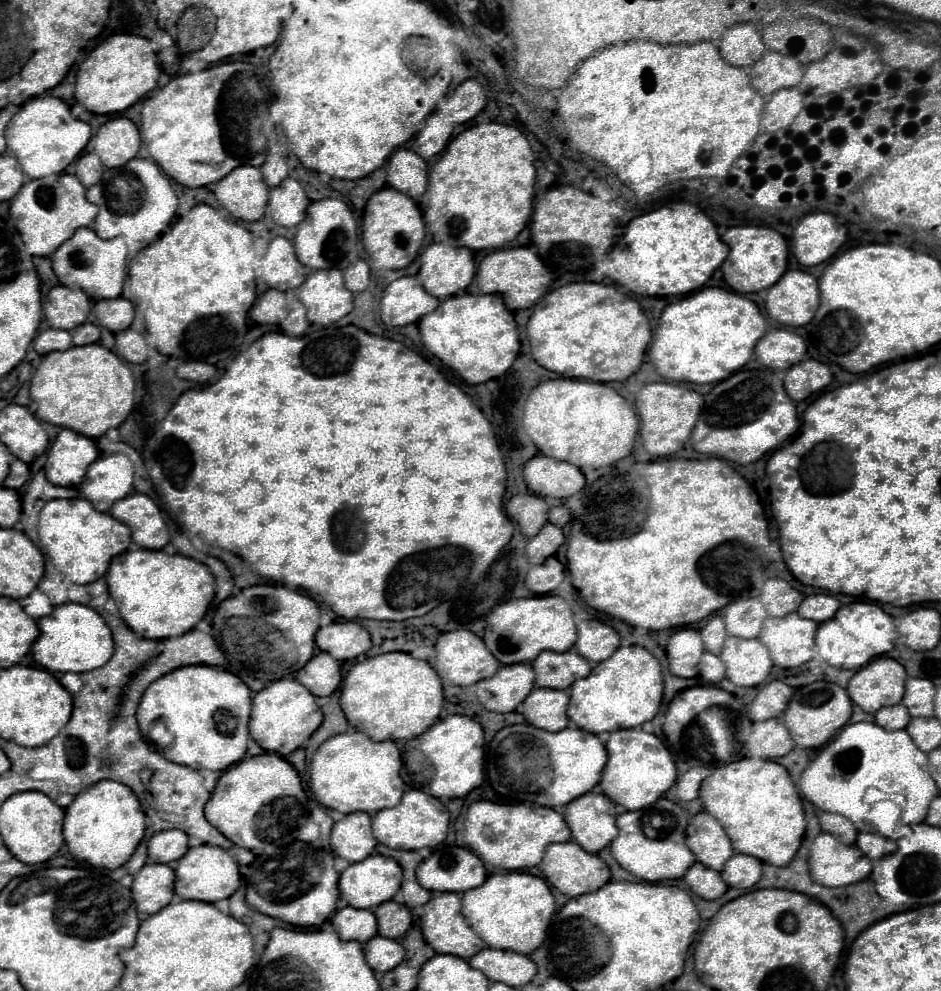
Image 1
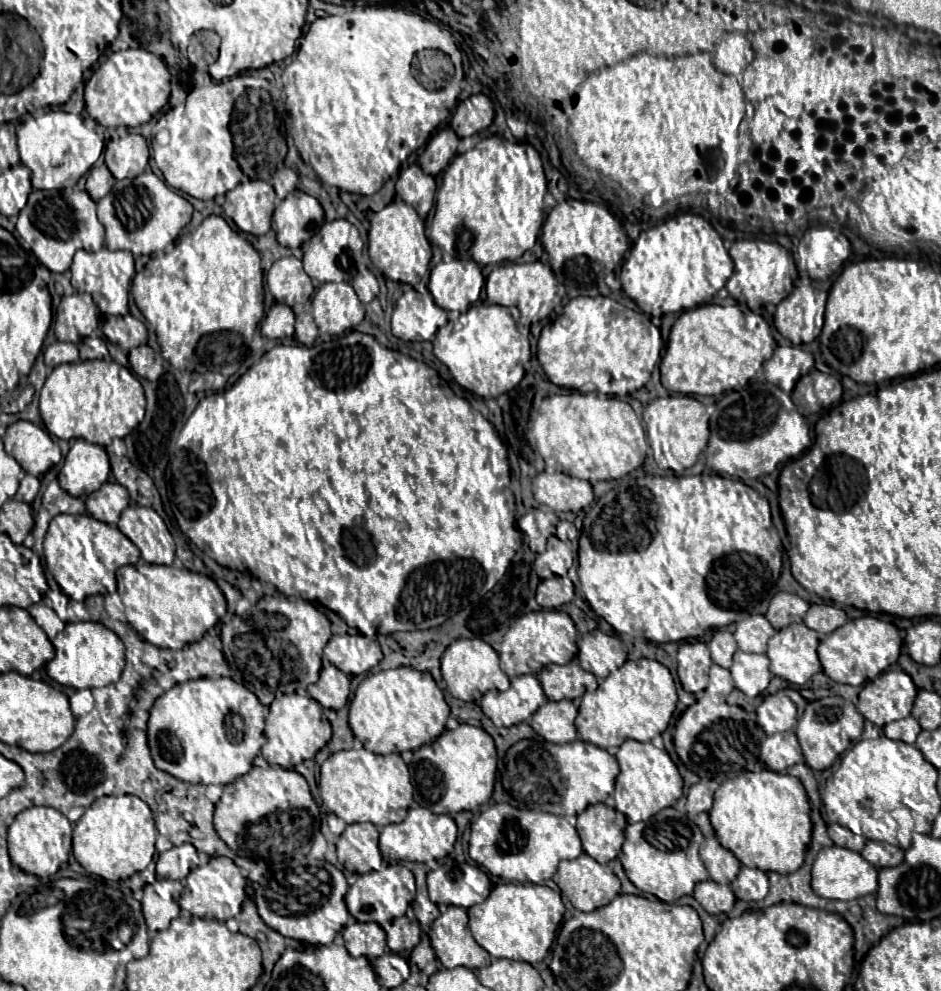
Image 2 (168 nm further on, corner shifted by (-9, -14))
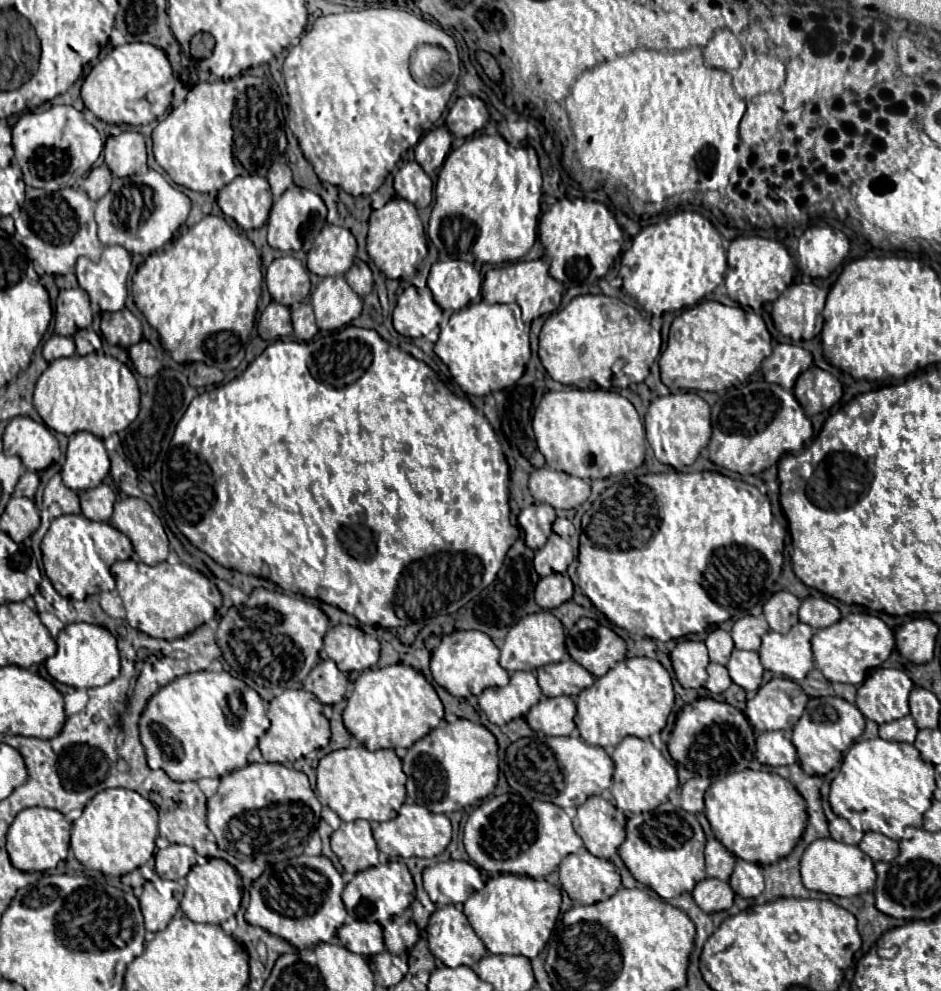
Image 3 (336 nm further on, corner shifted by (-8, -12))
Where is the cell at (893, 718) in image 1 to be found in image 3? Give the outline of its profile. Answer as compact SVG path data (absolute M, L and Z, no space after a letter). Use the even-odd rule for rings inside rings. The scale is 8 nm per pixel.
M904 716L900 720L888 722L880 726L880 738L890 740L890 742L908 742L912 744L916 740L916 722L912 716Z

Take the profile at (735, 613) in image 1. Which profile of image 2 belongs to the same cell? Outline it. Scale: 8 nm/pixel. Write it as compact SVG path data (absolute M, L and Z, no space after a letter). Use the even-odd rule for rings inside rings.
M747 614L735 626L735 640L741 652L763 654L767 650L769 638L775 634L775 628L769 624L769 620L759 614Z

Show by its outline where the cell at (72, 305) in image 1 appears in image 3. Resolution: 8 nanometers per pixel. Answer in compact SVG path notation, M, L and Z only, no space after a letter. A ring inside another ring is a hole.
M82 288L60 290L56 298L54 330L60 336L74 336L78 330L92 324L92 308L88 294Z

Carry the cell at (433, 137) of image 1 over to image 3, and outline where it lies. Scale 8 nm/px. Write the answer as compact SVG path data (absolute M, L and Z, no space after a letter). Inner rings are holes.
M432 128L422 136L422 140L414 146L414 154L418 164L428 172L430 176L442 166L444 158L448 156L452 146L452 134L448 128Z

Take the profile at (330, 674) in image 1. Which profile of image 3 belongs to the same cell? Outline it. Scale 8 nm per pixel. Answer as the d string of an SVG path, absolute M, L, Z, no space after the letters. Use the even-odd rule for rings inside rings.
M324 658L312 668L304 680L304 690L312 692L322 704L336 704L346 696L348 678L336 668L330 658Z

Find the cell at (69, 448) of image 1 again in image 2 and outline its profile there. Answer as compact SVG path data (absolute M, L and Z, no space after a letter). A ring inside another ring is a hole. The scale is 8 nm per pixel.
M79 438L71 444L57 480L65 492L73 494L75 498L85 498L107 482L109 472L111 464L105 448Z

